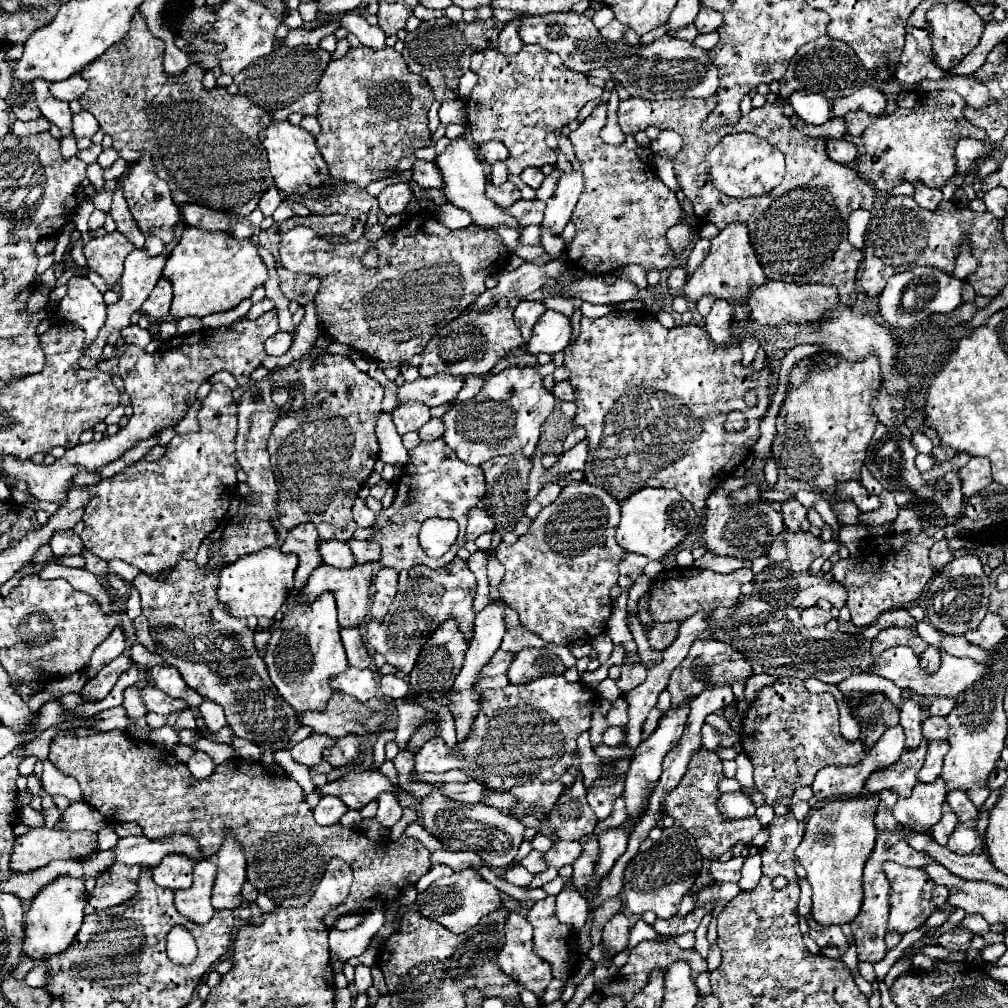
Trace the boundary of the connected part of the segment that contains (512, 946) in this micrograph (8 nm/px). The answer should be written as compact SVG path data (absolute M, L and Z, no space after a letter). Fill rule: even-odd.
M512 912L506 920L506 942L496 962L506 976L540 996L552 980L552 968L532 950L532 944L530 922L522 914Z

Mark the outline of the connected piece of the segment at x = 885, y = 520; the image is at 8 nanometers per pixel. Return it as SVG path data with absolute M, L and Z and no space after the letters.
M884 490L880 494L880 502L882 502L882 506L878 510L862 514L862 518L860 518L862 524L866 524L866 526L882 526L882 524L890 524L890 522L896 520L898 506L894 502L894 496L888 490Z

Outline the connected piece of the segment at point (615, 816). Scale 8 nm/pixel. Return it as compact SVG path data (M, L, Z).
M620 796L620 798L616 800L616 804L614 804L612 816L606 818L606 820L602 820L602 822L598 822L596 834L600 834L600 832L606 830L606 828L612 828L612 826L622 826L622 824L626 824L626 820L628 820L628 812L624 810L624 798Z

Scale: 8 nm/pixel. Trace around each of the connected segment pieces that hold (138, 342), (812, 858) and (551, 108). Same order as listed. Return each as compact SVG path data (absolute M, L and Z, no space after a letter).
M128 326L122 330L122 338L126 344L134 344L134 346L140 346L140 348L146 348L152 340L152 334L140 326Z
M876 796L838 800L814 810L806 822L804 838L794 854L812 886L812 916L822 926L850 924L854 920L854 904L862 904L862 870L878 834L874 826L876 808Z
M524 44L520 52L506 56L498 54L498 50L482 50L472 54L472 64L470 70L478 74L478 84L474 86L468 102L466 102L466 112L468 112L468 126L470 126L470 136L474 144L486 142L486 140L500 140L508 148L510 156L506 160L510 174L520 174L528 166L542 168L544 164L556 164L556 152L546 144L546 136L554 130L560 130L562 126L570 124L582 106L588 100L600 98L602 88L592 86L584 74L578 74L574 70L568 70L560 58L540 46Z

